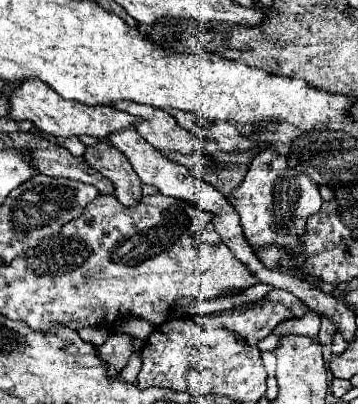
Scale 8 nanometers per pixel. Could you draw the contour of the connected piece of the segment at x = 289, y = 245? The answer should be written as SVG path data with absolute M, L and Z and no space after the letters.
M265 149L251 161L243 183L229 193L227 199L237 209L245 239L257 249L257 257L263 261L263 265L299 277L291 271L293 257L287 251L295 249L295 245L301 245L299 237L305 233L307 217L321 209L323 199L315 181L311 181L303 171L289 169L285 155Z

